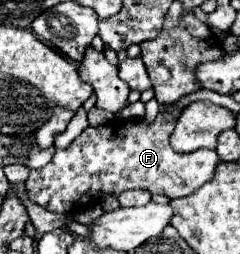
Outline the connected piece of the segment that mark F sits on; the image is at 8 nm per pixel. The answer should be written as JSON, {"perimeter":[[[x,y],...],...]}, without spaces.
{"perimeter":[[[158,113],[156,121],[150,125],[144,121],[134,121],[134,123],[112,121],[108,125],[100,125],[100,127],[86,127],[82,131],[82,135],[78,139],[74,139],[74,143],[68,149],[56,149],[52,161],[46,167],[30,171],[30,177],[26,179],[28,197],[48,211],[54,211],[54,213],[66,211],[68,213],[78,203],[88,205],[90,201],[100,197],[100,193],[118,195],[126,189],[148,189],[150,193],[160,193],[170,199],[190,195],[214,177],[214,171],[216,171],[220,159],[218,159],[216,151],[208,151],[208,149],[200,149],[200,151],[188,153],[188,155],[176,153],[168,141],[170,133],[174,131],[174,125],[176,125],[176,119],[166,117],[166,113]]]}

